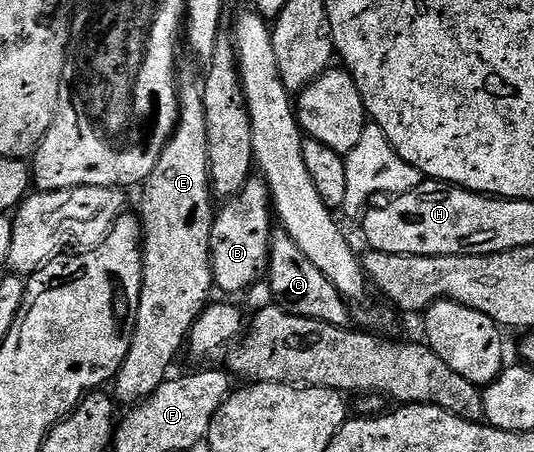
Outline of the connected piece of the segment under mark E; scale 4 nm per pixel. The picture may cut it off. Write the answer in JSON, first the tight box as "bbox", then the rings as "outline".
{"bbox":[115,78,215,408],"outline":[[[189,78],[179,86],[179,117],[177,129],[163,148],[155,172],[143,184],[145,195],[141,198],[139,217],[143,227],[143,288],[139,296],[139,312],[135,320],[135,332],[131,348],[123,360],[115,379],[115,398],[122,407],[132,408],[138,402],[147,401],[170,377],[169,369],[180,350],[187,346],[193,326],[201,318],[206,306],[210,305],[209,293],[214,293],[213,265],[211,264],[211,232],[215,217],[215,195],[209,182],[209,140],[207,138],[207,112],[205,91],[202,83]]]}

